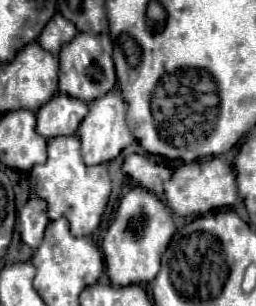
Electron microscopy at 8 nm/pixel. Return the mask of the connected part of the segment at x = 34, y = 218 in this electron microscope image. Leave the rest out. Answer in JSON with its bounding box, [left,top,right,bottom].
[19,198,49,248]

